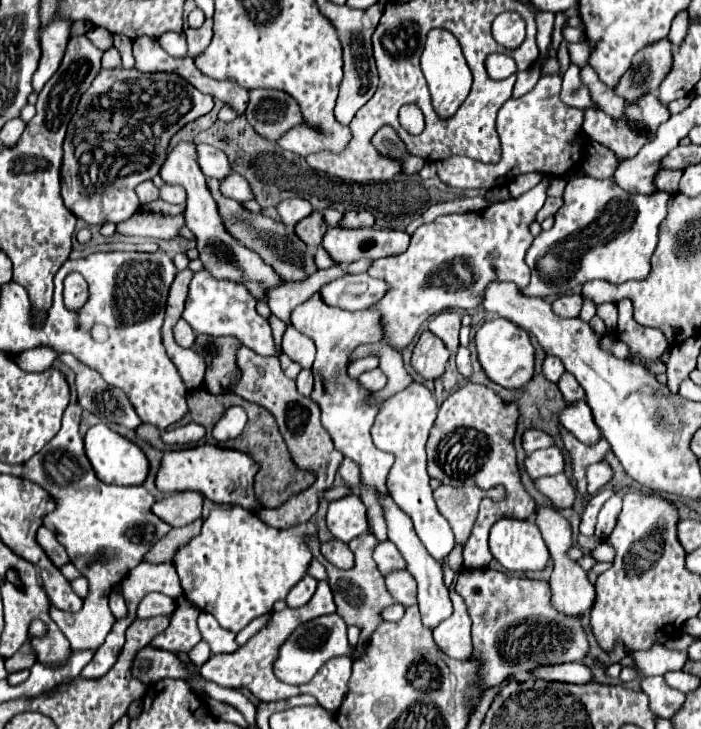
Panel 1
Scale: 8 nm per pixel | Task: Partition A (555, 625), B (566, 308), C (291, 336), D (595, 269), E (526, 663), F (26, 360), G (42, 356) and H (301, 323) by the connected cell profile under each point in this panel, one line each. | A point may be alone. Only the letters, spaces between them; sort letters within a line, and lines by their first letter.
A E
B
C
D
F G
H

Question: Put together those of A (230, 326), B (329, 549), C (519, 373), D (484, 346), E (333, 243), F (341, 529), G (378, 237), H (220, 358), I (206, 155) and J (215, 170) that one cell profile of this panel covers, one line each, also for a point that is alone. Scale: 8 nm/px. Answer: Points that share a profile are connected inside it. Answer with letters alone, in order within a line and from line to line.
A
B
C D
E G
F
H
I J

